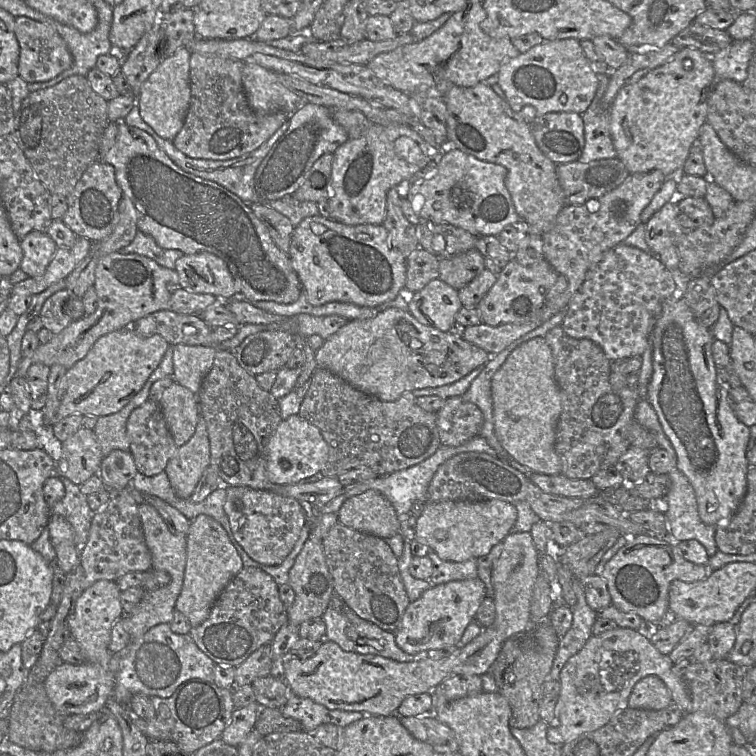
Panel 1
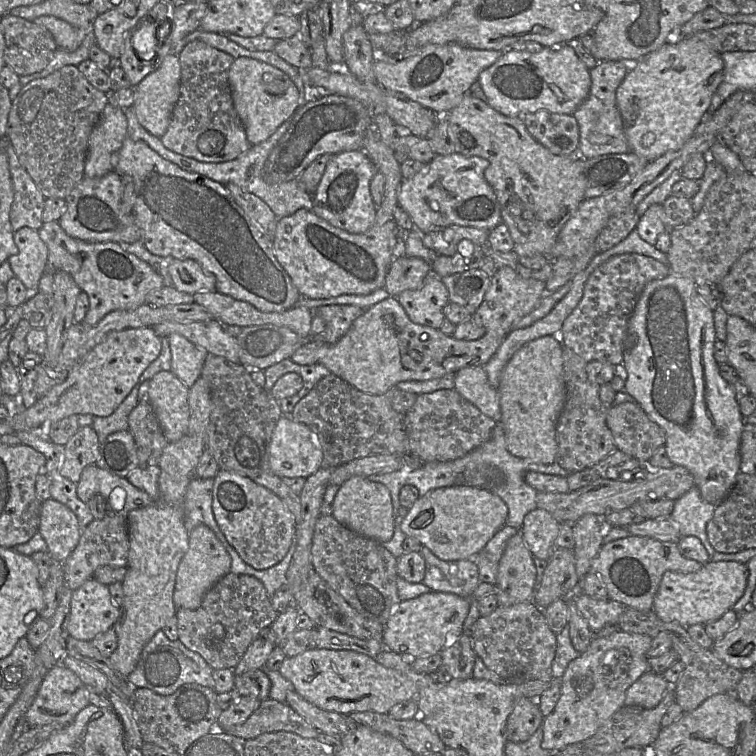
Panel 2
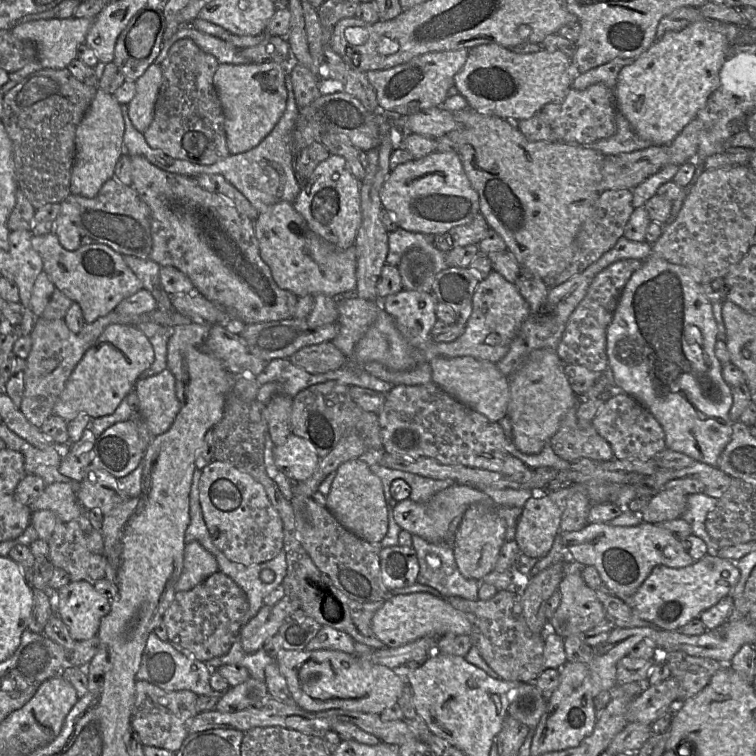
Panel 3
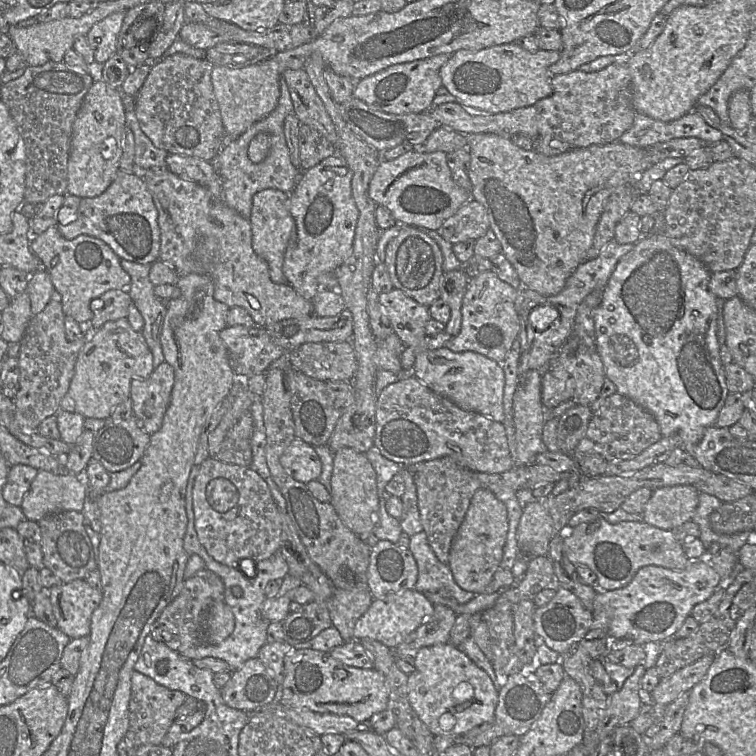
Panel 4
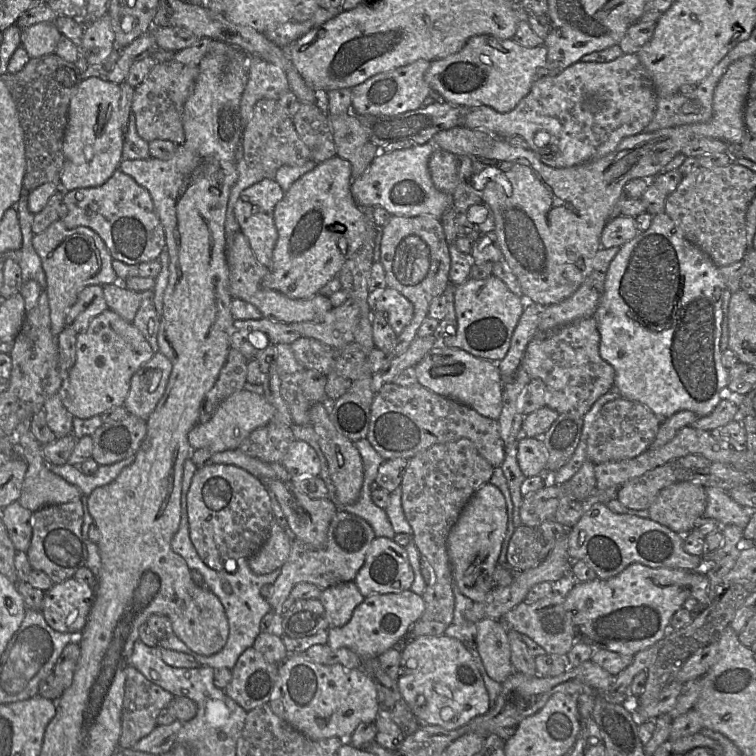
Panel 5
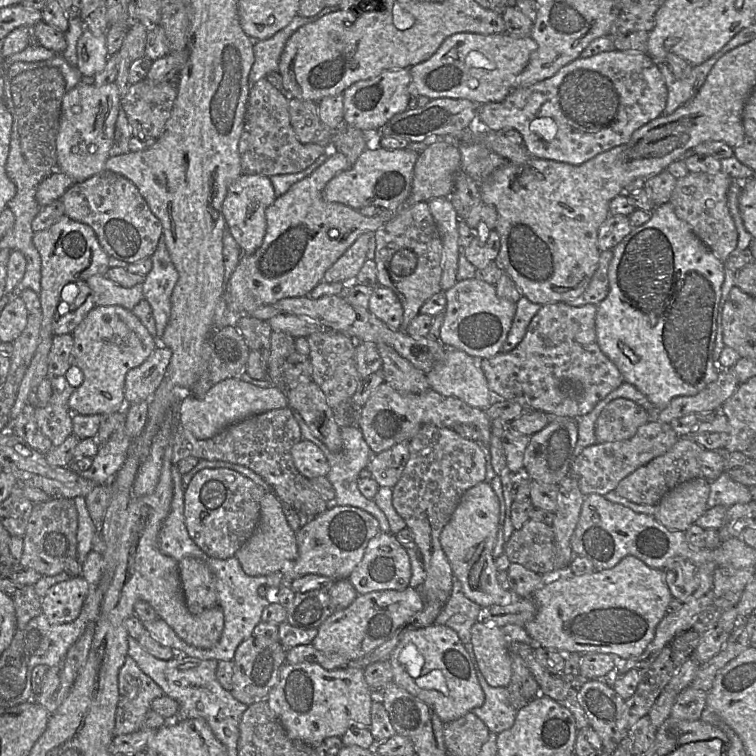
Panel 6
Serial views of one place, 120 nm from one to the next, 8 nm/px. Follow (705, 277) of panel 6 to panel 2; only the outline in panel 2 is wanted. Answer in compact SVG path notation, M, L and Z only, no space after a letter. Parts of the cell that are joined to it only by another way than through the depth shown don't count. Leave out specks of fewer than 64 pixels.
M670 274L663 279L649 282L643 289L628 321L628 347L624 351L621 371L626 373L624 392L631 395L643 408L649 418L658 424L666 434L665 448L670 461L676 466L683 466L693 475L695 486L699 489L702 498L714 505L719 505L728 495L740 473L740 441L745 424L740 411L739 401L736 399L733 385L722 378L719 364L714 358L714 344L716 341L714 327L714 312L702 300L697 292L697 285L688 277Z

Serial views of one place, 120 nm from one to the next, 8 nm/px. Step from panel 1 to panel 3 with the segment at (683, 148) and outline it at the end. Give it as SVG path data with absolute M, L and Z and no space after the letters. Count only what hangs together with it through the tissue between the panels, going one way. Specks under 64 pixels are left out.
M704 18L680 31L668 31L631 64L623 67L615 86L617 111L629 121L636 134L653 143L652 146L669 145L684 127L703 108L709 96L721 86L720 71L740 26L715 19Z

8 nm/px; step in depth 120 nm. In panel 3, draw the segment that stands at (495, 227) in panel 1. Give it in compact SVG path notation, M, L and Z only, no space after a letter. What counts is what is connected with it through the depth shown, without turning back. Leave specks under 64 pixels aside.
M433 152L422 159L394 167L380 191L381 204L395 218L400 228L429 236L442 234L450 229L470 223L480 213L479 196L464 171L459 155Z

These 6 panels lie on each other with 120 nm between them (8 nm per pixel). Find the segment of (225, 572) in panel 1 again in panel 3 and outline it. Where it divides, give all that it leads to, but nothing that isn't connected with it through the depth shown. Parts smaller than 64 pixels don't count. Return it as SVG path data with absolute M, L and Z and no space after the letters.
M198 541L185 545L183 570L175 585L176 592L188 591L219 571L215 556Z

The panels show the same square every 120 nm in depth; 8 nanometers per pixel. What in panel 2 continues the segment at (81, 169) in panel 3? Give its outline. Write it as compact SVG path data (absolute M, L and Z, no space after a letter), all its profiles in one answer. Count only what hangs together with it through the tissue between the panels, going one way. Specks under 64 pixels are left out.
M107 103L89 137L84 176L102 177L114 169L114 155L127 137L124 109Z

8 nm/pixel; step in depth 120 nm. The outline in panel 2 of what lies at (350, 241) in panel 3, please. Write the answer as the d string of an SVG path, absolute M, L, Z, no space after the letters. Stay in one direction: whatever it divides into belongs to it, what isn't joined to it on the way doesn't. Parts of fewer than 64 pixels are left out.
M362 150L343 151L334 154L312 194L311 211L334 227L359 234L368 230L375 221L376 205L370 193L370 182L376 168Z

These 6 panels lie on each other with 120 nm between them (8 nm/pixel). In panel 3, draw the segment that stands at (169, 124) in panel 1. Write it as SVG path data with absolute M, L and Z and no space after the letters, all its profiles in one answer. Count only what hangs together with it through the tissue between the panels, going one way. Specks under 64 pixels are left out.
M151 64L135 83L135 95L128 104L129 117L134 127L143 133L153 120L154 106L162 83L161 65Z

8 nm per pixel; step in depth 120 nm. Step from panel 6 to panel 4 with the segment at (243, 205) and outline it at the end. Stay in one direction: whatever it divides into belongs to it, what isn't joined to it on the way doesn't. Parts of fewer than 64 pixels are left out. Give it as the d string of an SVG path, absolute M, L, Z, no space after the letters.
M277 189L257 192L253 196L251 215L248 219L253 251L267 263L270 278L277 284L287 283L283 274L284 254L294 242L296 235L295 221L289 212L289 196L290 194Z

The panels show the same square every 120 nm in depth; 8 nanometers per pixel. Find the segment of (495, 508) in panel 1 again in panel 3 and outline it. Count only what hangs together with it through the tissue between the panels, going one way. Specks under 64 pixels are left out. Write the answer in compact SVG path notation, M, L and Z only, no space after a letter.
M454 484L434 494L426 503L417 503L409 498L399 501L393 511L395 521L401 529L432 543L453 545L466 510L474 503L496 506L492 498L483 491L469 485Z

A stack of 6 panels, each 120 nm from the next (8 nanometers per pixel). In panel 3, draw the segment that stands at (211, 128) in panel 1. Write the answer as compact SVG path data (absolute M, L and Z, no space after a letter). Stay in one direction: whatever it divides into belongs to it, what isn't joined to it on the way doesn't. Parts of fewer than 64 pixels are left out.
M189 38L177 41L161 62L162 83L154 106L153 120L143 132L147 143L172 158L199 165L211 165L230 155L227 148L225 116L214 87L213 76L219 66L215 56L204 52Z

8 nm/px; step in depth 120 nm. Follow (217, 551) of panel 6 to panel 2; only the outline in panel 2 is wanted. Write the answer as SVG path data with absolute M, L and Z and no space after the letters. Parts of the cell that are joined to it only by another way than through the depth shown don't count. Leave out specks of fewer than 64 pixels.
M220 469L213 482L214 518L241 559L258 570L279 563L287 554L296 532L294 516L284 502L264 486L230 471Z

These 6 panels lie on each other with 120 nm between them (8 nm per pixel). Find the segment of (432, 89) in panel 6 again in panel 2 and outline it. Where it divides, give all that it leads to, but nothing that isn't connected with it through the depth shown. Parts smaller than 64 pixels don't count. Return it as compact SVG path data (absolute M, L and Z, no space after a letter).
M567 43L543 47L540 52L503 51L501 57L483 70L477 81L489 106L507 117L523 117L547 110L573 115L588 97L591 87L590 69L577 57Z

